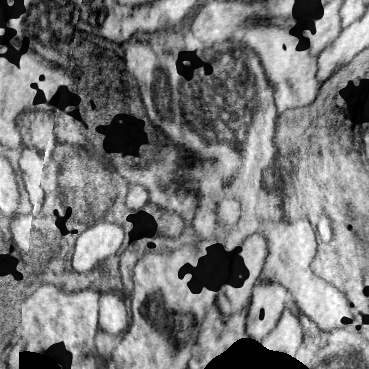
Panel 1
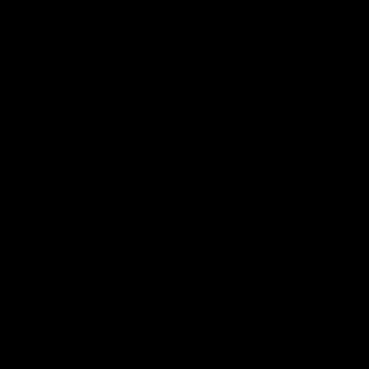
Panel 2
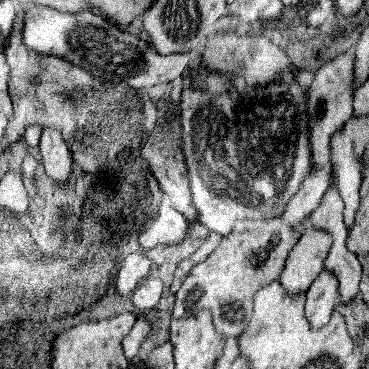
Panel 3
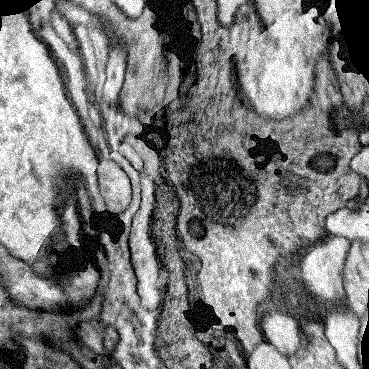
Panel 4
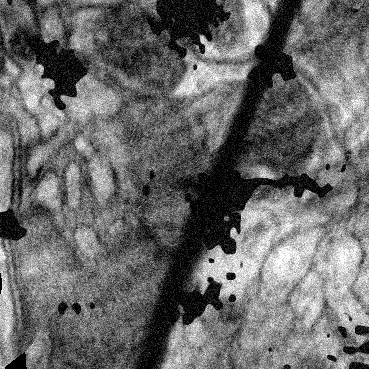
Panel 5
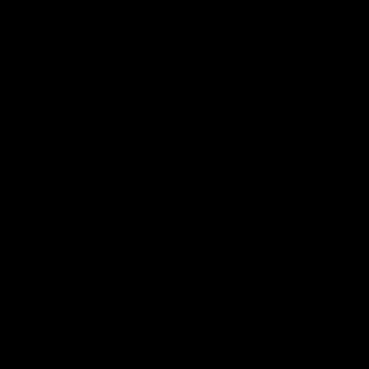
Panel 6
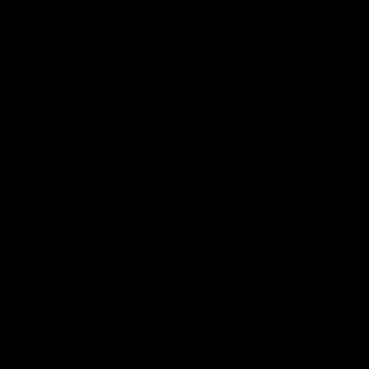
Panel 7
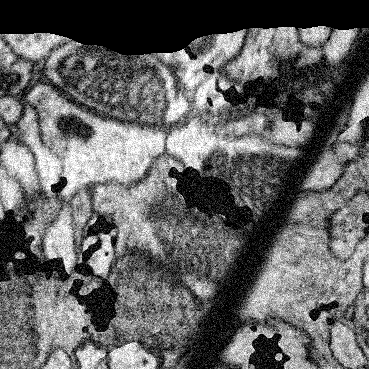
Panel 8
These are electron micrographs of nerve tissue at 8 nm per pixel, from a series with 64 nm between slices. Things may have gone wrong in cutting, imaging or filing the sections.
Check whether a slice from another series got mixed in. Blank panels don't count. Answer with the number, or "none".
4

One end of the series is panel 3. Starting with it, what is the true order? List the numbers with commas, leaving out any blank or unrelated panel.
3, 5, 1, 8

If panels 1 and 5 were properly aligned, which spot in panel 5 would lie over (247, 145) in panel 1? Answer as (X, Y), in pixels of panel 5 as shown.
(299, 167)

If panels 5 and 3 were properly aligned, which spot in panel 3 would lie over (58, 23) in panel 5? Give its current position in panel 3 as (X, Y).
(12, 21)

